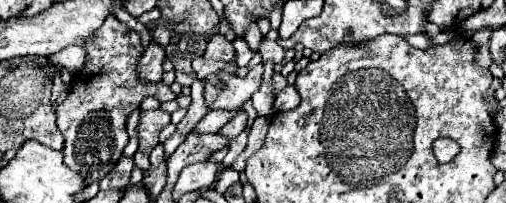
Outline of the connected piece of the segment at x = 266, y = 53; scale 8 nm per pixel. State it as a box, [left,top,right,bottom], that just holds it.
[258,38,284,64]

